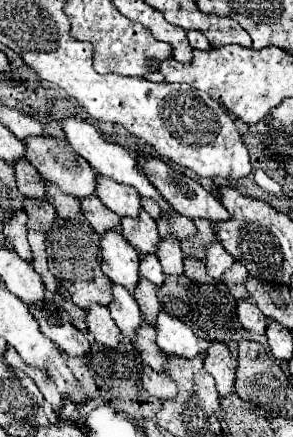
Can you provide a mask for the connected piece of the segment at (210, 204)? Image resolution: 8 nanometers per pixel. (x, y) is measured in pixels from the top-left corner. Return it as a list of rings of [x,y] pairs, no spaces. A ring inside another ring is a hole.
[[[139,154],[137,156],[139,160],[139,166],[147,172],[149,180],[153,180],[155,188],[163,194],[163,198],[173,206],[175,212],[179,212],[181,216],[187,216],[191,220],[197,220],[197,218],[203,218],[203,220],[209,220],[209,222],[219,222],[219,220],[229,220],[231,214],[223,208],[221,200],[215,198],[213,194],[209,194],[199,182],[195,182],[193,178],[187,178],[183,176],[179,170],[175,168],[169,168],[169,164],[165,164],[161,158],[153,158],[153,156],[145,156],[145,154]]]

